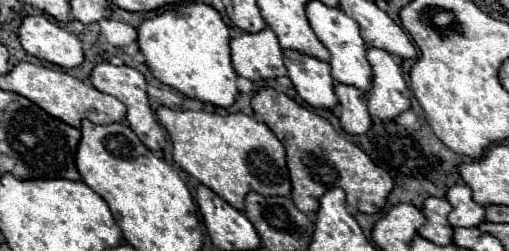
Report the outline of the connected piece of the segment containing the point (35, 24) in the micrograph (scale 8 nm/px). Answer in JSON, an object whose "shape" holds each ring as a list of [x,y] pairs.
{"shape":[[[25,16],[19,26],[19,40],[27,54],[61,68],[73,68],[83,62],[79,38],[51,22],[47,16]]]}

